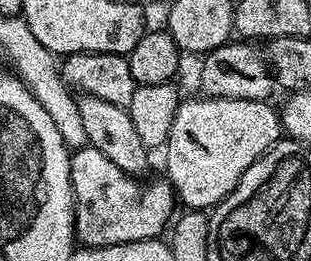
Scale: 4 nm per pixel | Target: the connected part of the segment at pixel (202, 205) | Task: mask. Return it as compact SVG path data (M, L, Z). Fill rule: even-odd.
M198 96L180 101L173 128L169 132L165 143L167 150L166 181L175 189L176 199L184 202L187 210L210 211L218 206L219 202L245 176L247 169L258 160L262 154L274 146L281 138L281 114L278 109L271 107L270 101L258 102L257 100L237 100L236 98L208 98Z

